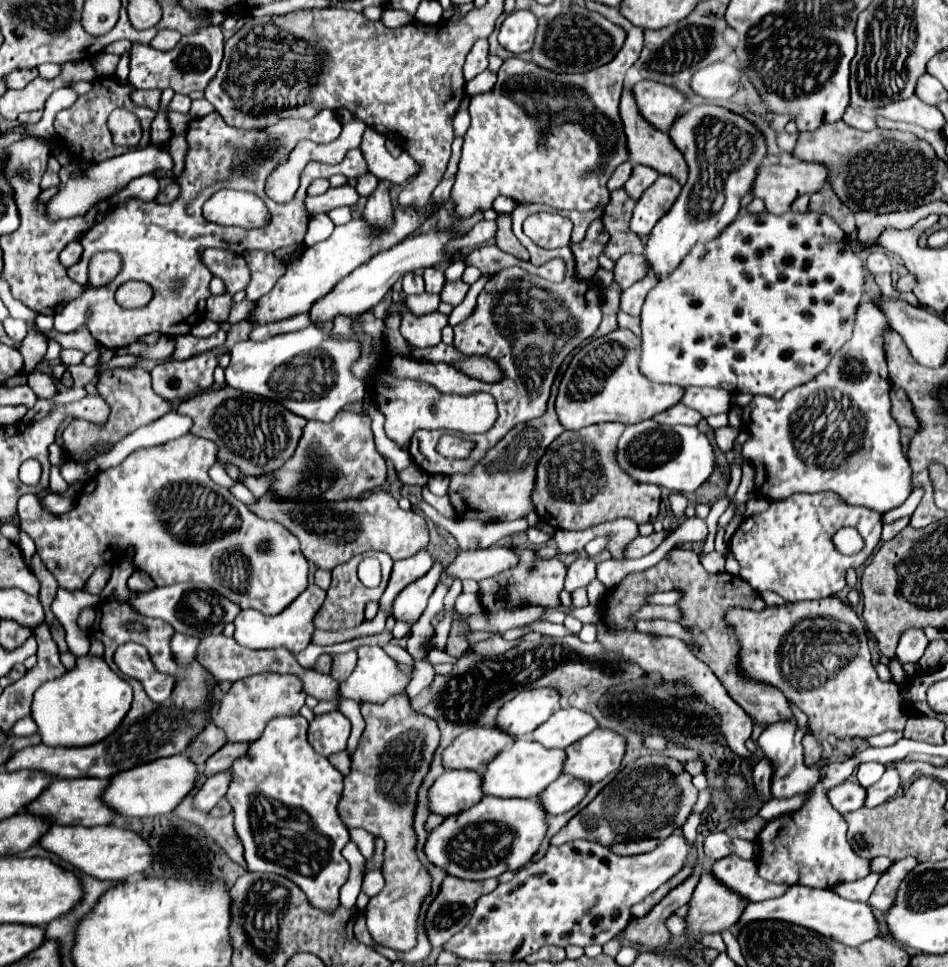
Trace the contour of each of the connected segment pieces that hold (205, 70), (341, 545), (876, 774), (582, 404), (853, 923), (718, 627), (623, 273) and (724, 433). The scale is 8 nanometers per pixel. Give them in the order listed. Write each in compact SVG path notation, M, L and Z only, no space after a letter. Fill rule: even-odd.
M206 26L196 32L182 36L180 42L166 52L154 50L150 44L132 44L130 48L130 76L128 82L136 88L172 88L178 94L190 94L194 90L204 90L208 82L216 76L222 62L222 28Z
M376 490L366 498L348 498L342 502L280 500L278 496L266 492L248 508L260 518L280 522L298 538L306 560L314 562L322 570L332 570L340 562L348 562L352 556L370 550L382 550L394 560L402 560L428 546L426 520L412 510L402 510L398 500L386 490Z
M864 762L864 764L858 766L858 774L856 776L858 776L858 782L864 788L868 788L868 786L872 786L872 784L876 784L880 780L884 770L886 768L882 764L878 764L878 762Z
M618 328L602 338L588 340L576 352L558 390L556 414L566 430L580 430L596 422L638 424L672 408L682 396L682 386L656 384L640 372L640 338L630 330Z
M792 886L784 896L762 900L762 902L750 902L744 910L740 922L736 924L736 932L744 922L760 920L760 918L772 918L772 920L784 920L798 926L806 926L810 930L816 930L818 934L824 934L826 938L832 938L846 946L860 946L880 934L880 924L872 914L870 904L866 902L852 902L844 900L838 894L832 894L830 888L806 888L806 886Z
M672 548L656 566L642 570L642 572L632 572L628 574L614 590L608 590L606 596L598 604L600 620L614 632L620 630L634 630L636 622L630 618L636 610L646 606L646 598L654 592L668 592L668 590L680 590L682 598L678 600L678 608L682 612L682 626L690 626L694 642L698 650L692 650L692 654L702 660L722 682L722 686L728 690L730 698L736 700L746 714L754 716L754 722L764 722L770 726L772 722L778 722L780 718L790 718L792 712L786 704L786 696L764 682L756 682L750 678L744 678L740 666L738 666L738 652L740 652L740 642L732 630L724 622L724 614L738 606L738 608L748 608L748 610L764 610L766 604L760 598L748 582L744 582L740 576L732 576L728 572L720 574L710 574L702 568L700 558L694 550L684 550L684 548Z
M624 254L614 268L614 282L620 284L622 290L630 288L634 282L638 282L640 278L644 278L648 274L650 266L646 262L644 256L636 256L636 254Z
M730 426L718 428L718 430L716 430L716 444L718 444L718 448L720 448L722 452L730 452L739 433L740 430L730 428Z

